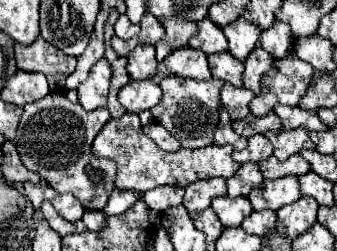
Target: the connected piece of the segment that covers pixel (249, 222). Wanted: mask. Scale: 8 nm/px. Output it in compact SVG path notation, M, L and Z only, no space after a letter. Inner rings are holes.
M252 211L244 221L242 227L250 235L264 235L276 227L276 213L274 211Z

